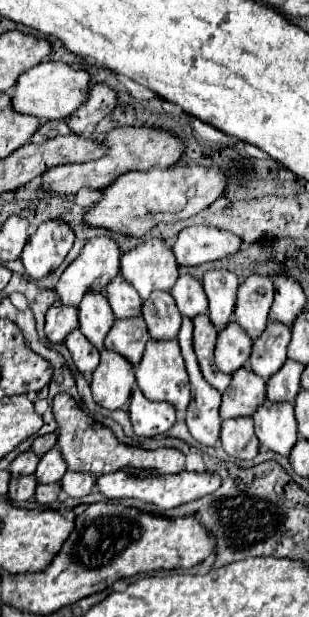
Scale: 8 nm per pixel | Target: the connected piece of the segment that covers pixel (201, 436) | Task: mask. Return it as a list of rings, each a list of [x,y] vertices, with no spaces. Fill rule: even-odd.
[[[183,318],[183,326],[179,330],[179,346],[185,358],[187,374],[191,378],[191,402],[187,408],[187,428],[191,436],[203,446],[215,446],[219,442],[219,406],[221,394],[203,380],[195,352],[193,352],[193,322]]]

